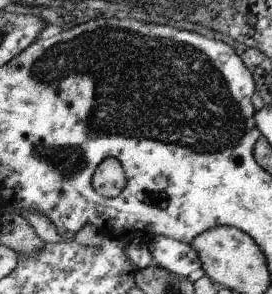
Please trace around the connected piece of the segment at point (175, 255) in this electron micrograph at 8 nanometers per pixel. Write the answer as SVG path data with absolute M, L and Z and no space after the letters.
M166 236L152 238L150 256L156 266L160 266L166 272L176 274L180 278L188 278L194 270L202 268L196 250L190 244L182 244L172 238L166 238Z

